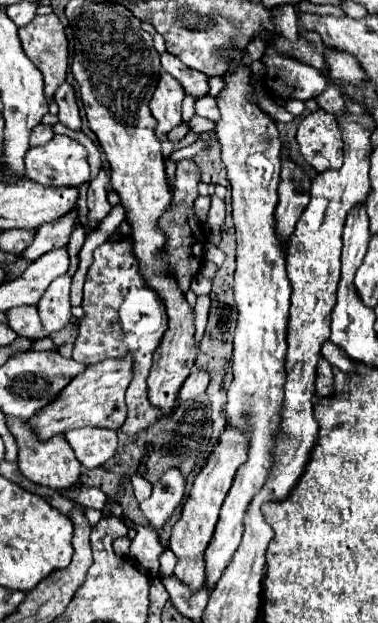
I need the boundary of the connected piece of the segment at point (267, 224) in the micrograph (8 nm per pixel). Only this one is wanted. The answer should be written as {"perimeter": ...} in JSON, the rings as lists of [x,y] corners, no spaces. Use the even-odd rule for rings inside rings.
{"perimeter":[[[229,39],[229,45],[217,49],[219,57],[229,59],[229,69],[221,77],[225,87],[217,95],[221,117],[215,137],[221,143],[221,159],[233,189],[233,221],[237,229],[237,269],[235,303],[239,311],[233,347],[233,383],[227,391],[227,423],[249,435],[247,461],[235,473],[233,485],[221,507],[215,535],[205,551],[207,587],[215,587],[225,565],[231,561],[243,535],[243,517],[253,497],[263,489],[267,473],[273,467],[273,447],[281,427],[283,387],[287,381],[287,319],[291,285],[285,271],[285,253],[275,235],[273,211],[277,205],[277,187],[281,173],[281,139],[277,123],[255,101],[251,85],[251,67],[243,65],[245,51]]]}

